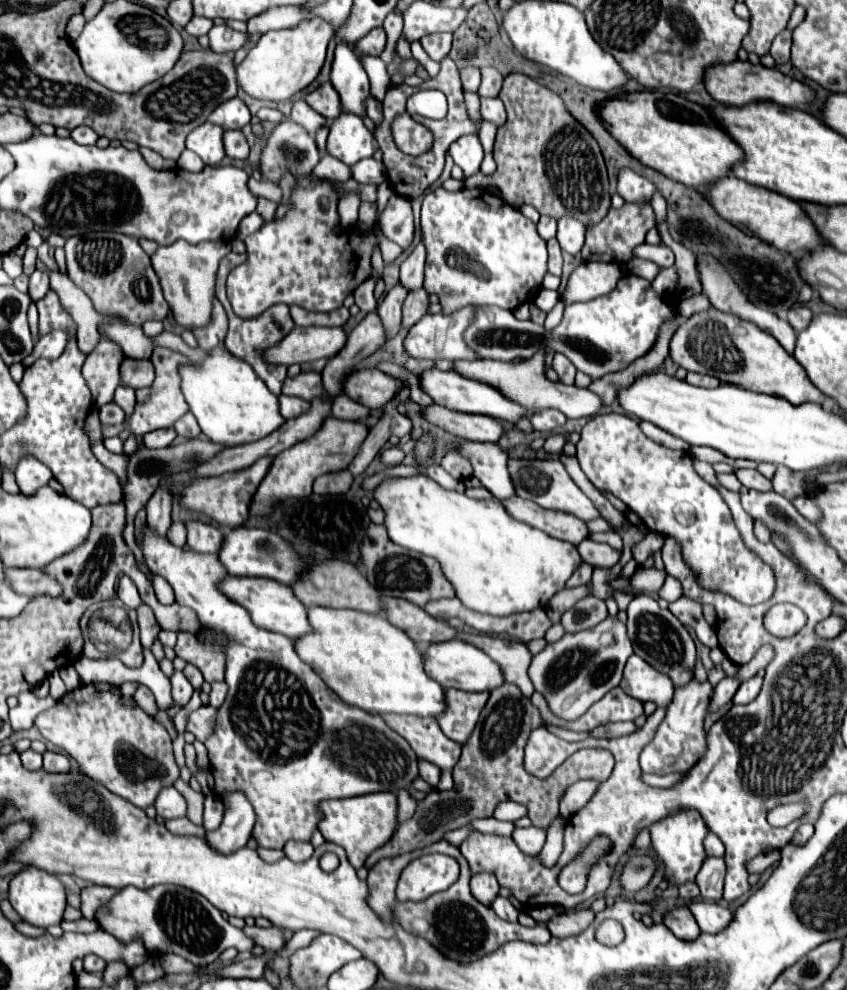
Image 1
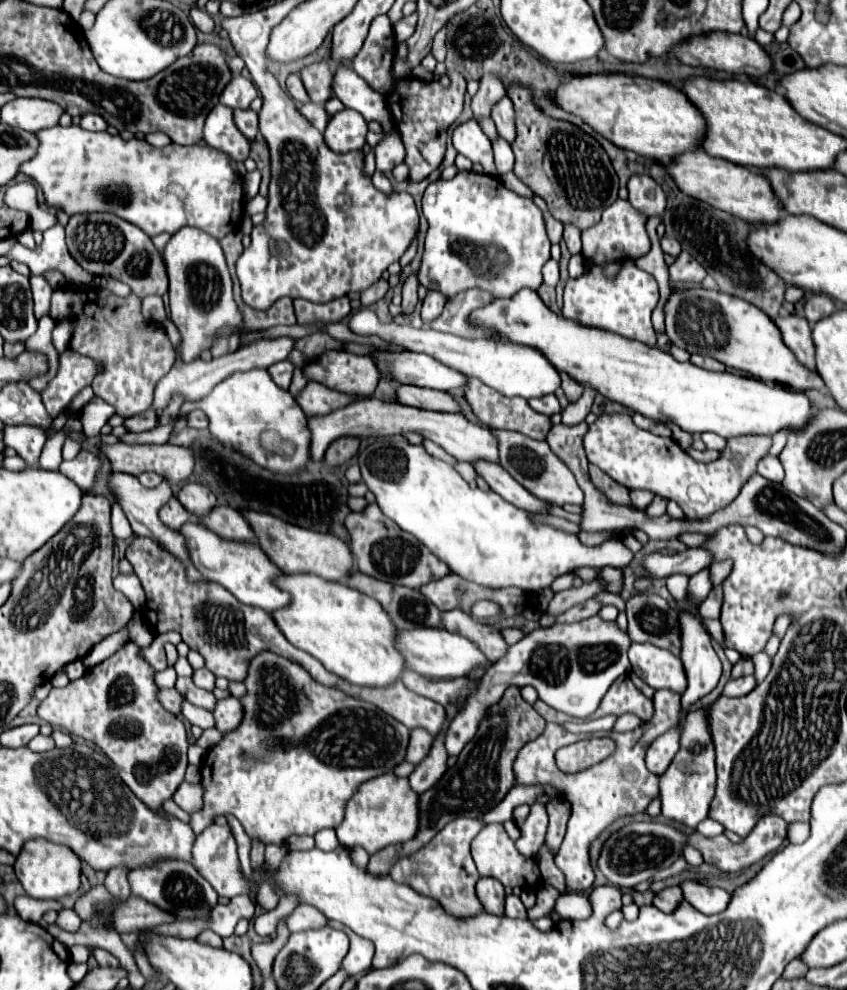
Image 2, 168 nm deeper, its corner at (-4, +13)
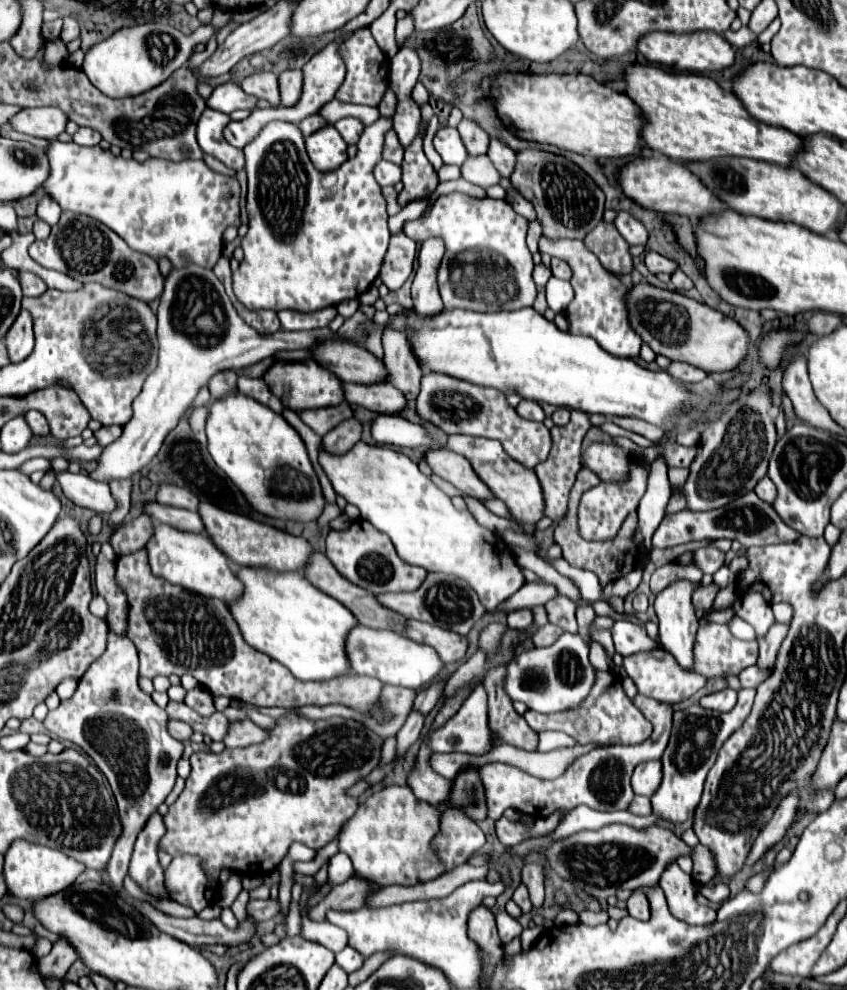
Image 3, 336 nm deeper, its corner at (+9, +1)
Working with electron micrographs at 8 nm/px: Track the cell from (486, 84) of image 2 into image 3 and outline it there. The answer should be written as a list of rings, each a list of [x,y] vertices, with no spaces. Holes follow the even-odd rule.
[[[463,117],[461,123],[457,125],[459,135],[463,137],[463,143],[469,151],[469,155],[483,155],[487,151],[487,143],[489,143],[489,135],[485,133],[485,129],[481,129],[481,125],[475,119]]]

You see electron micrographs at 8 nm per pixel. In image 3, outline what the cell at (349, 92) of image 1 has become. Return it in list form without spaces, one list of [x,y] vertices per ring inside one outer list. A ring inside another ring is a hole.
[[[343,117],[341,121],[335,123],[335,129],[343,135],[343,139],[351,145],[351,143],[357,143],[359,141],[359,135],[363,133],[365,125],[357,119],[357,117]]]

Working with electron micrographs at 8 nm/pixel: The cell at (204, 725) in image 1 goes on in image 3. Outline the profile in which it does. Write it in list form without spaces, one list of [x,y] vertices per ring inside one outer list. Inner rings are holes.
[[[245,719],[245,721],[231,721],[229,723],[229,731],[223,737],[225,747],[247,747],[251,743],[261,743],[267,737],[267,731],[257,727],[253,721]]]

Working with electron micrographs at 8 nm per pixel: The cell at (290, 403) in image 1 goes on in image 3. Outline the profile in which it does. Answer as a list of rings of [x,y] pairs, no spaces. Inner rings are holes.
[[[341,403],[339,407],[321,407],[321,409],[305,409],[299,413],[301,421],[309,425],[319,437],[323,437],[327,431],[337,427],[341,421],[349,419],[351,407],[347,403]]]

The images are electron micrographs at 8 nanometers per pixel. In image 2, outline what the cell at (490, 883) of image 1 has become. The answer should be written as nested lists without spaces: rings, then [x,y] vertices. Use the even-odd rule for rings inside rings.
[[[482,877],[476,883],[476,897],[480,899],[486,913],[496,917],[504,915],[504,887],[496,879]]]

